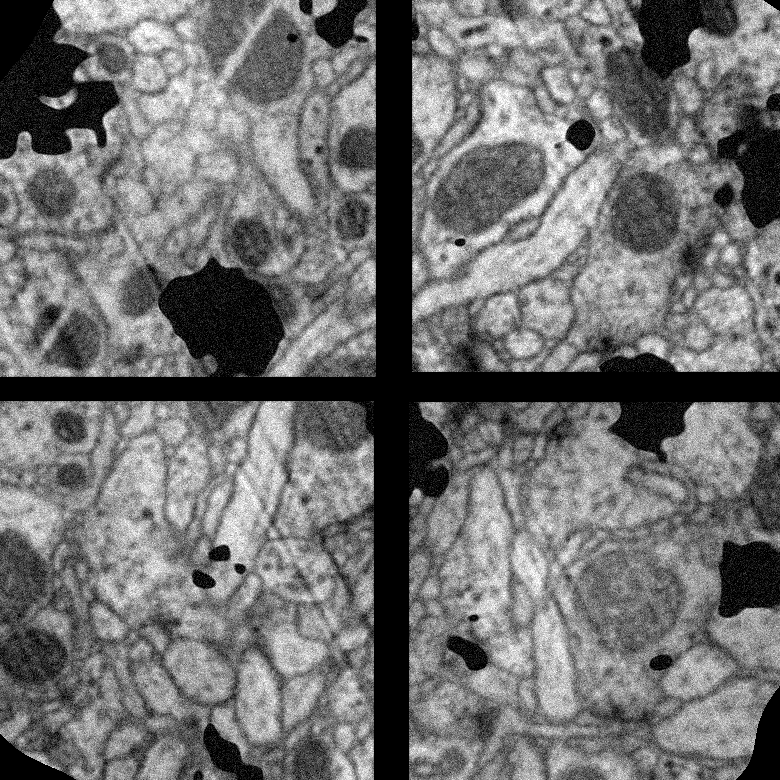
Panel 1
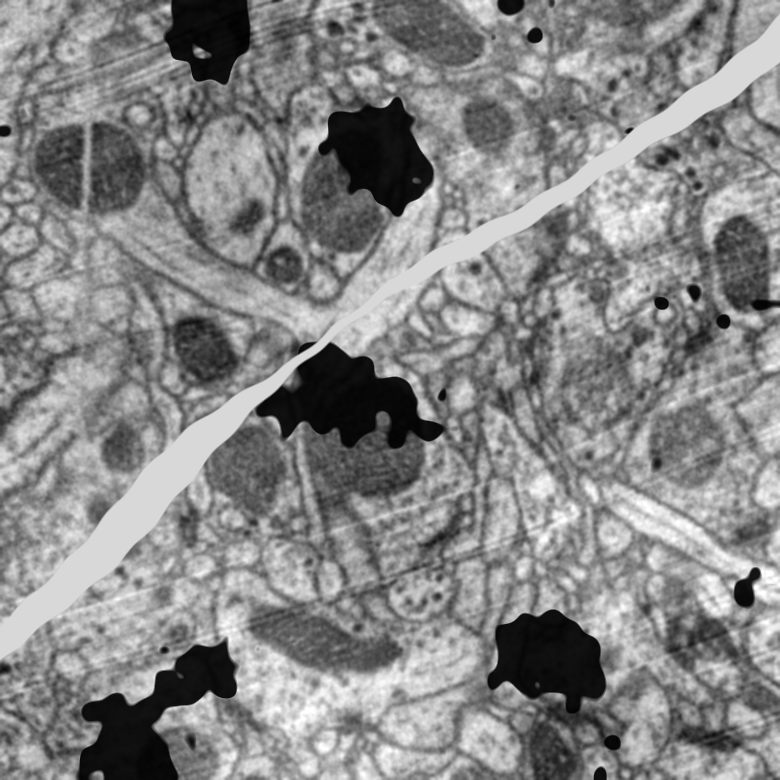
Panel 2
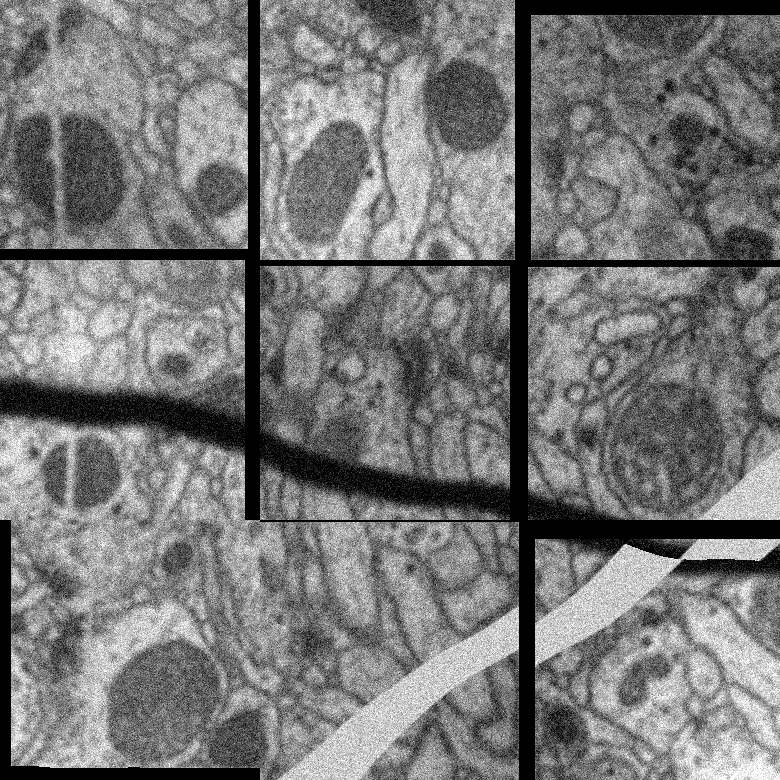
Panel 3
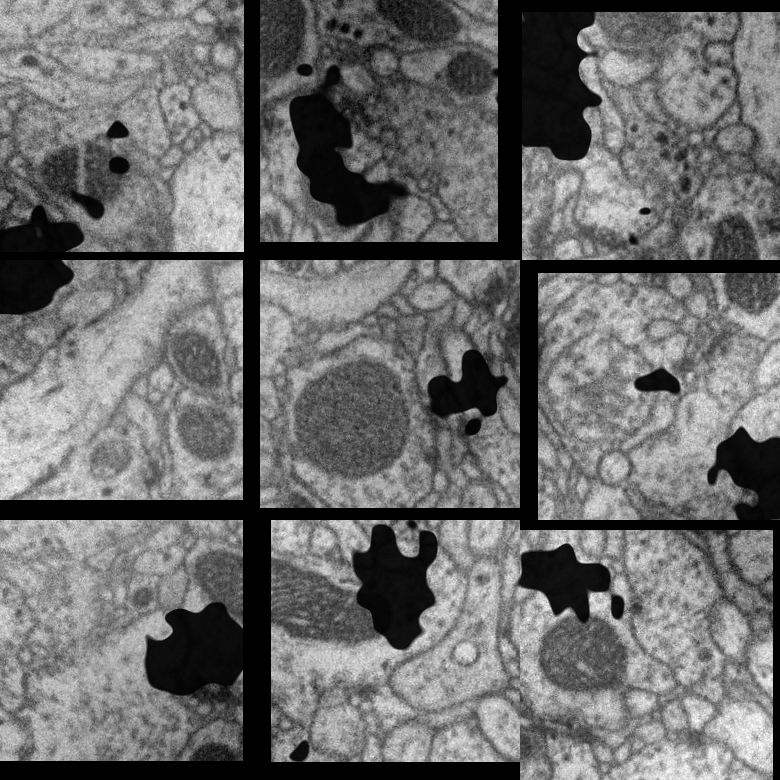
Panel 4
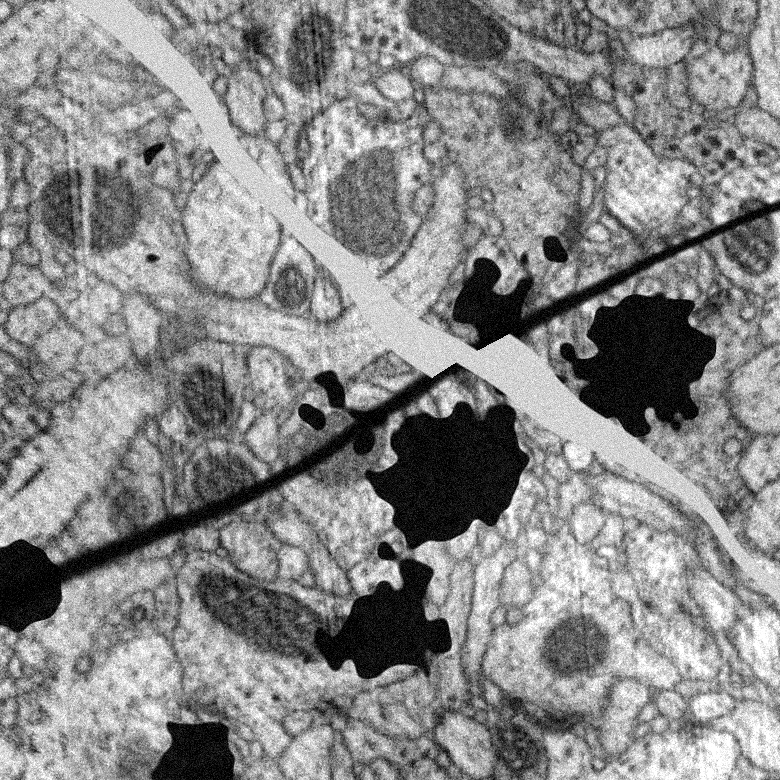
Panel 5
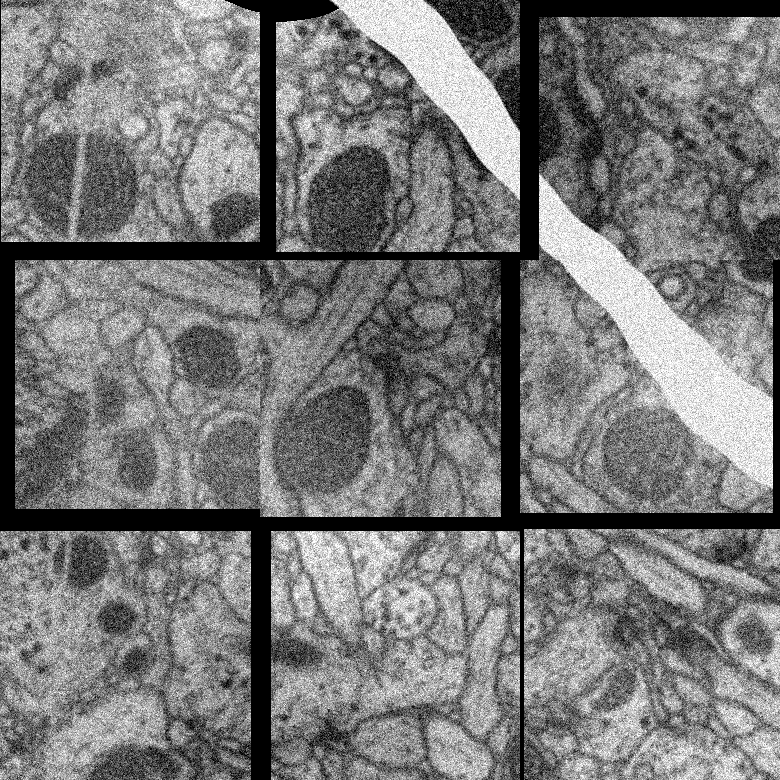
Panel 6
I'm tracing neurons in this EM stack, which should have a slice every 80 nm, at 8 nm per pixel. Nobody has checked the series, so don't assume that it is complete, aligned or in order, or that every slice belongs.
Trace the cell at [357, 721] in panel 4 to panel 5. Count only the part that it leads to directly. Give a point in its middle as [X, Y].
[307, 765]

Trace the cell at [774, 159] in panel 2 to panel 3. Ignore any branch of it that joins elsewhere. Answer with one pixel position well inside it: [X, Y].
[750, 117]

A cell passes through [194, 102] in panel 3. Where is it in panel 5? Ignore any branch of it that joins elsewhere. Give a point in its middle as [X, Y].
[234, 218]

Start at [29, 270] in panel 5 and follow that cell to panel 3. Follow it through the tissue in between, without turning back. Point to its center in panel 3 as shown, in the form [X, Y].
[0, 293]

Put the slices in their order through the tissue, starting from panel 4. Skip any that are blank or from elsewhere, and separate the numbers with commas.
4, 5, 2, 6, 1, 3

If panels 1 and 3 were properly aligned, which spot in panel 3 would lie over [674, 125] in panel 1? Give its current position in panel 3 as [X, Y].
[437, 13]

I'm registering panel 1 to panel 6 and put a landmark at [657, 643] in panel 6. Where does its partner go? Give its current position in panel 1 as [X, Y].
[500, 749]

